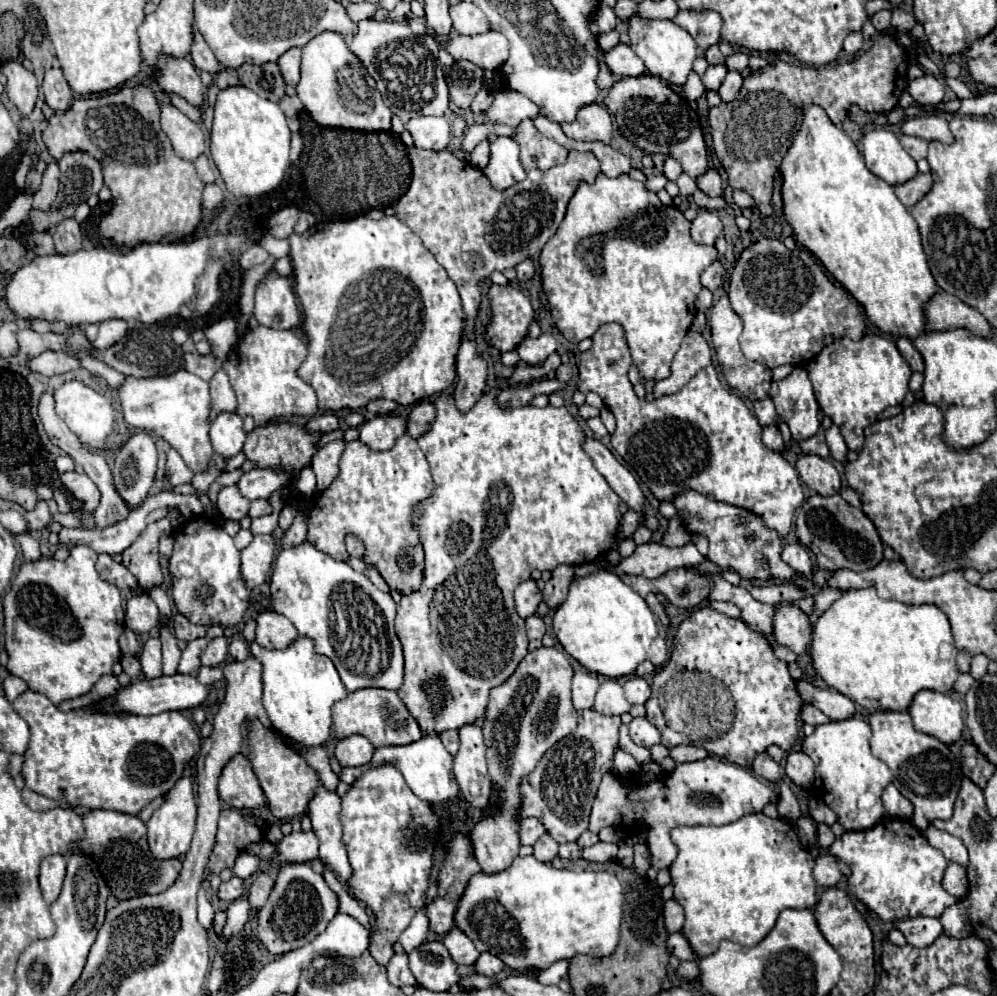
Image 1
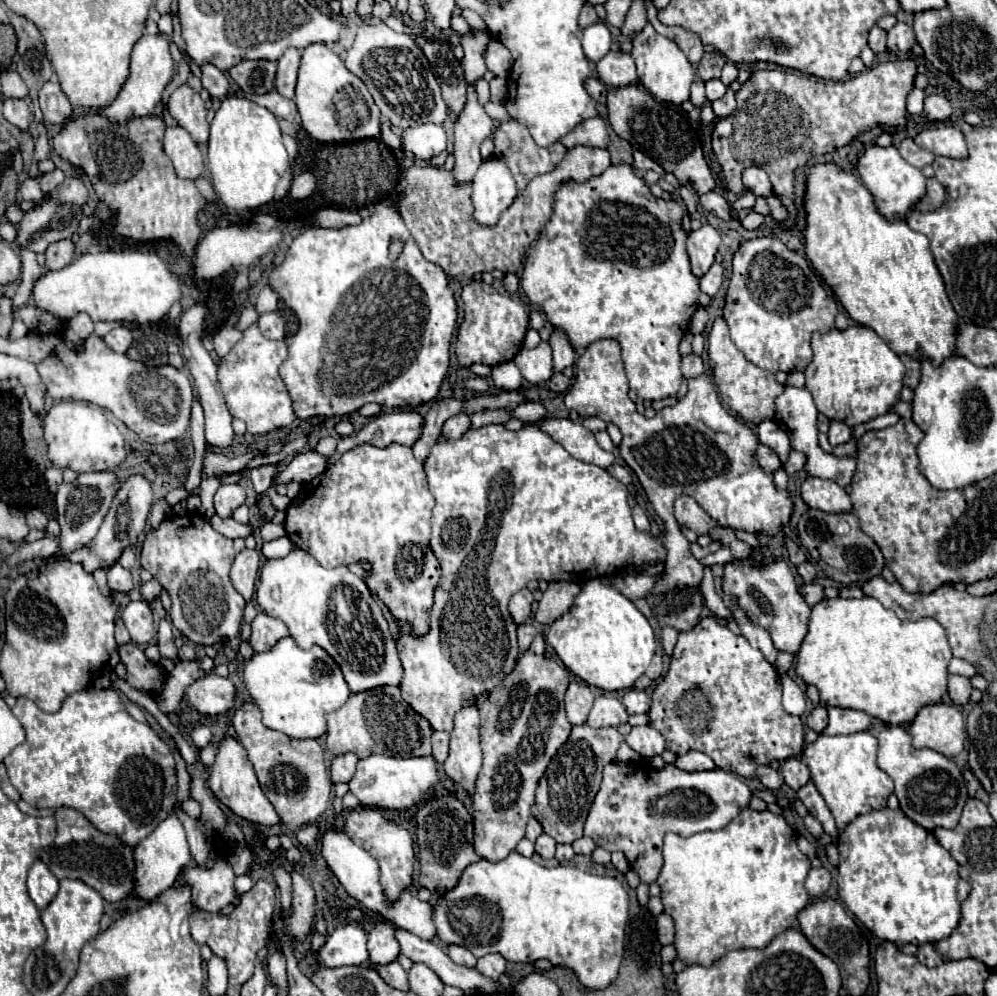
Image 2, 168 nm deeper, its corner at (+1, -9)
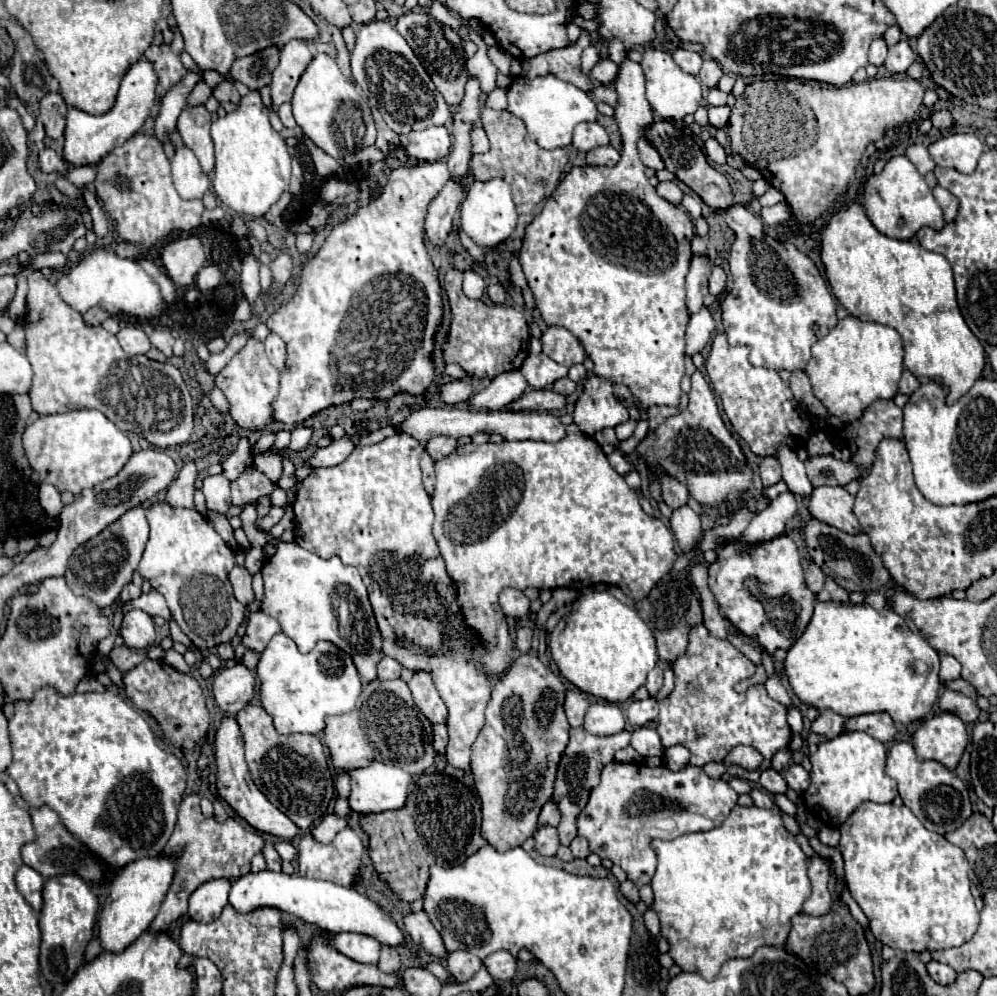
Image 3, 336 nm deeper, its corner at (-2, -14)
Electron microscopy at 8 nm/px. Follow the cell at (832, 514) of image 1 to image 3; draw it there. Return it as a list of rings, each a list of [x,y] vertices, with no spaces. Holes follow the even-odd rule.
[[[816,518],[808,520],[806,528],[806,548],[810,558],[822,568],[824,574],[832,574],[834,582],[838,586],[842,586],[848,592],[868,592],[868,590],[878,590],[880,586],[884,586],[890,580],[888,570],[882,564],[882,558],[874,552],[874,548],[870,546],[870,538],[868,534],[860,532],[860,534],[848,534],[842,532],[830,524],[824,524]]]

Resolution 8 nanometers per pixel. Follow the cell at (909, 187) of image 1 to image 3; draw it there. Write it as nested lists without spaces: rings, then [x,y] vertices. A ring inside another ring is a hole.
[[[942,186],[934,188],[934,198],[936,198],[936,202],[940,204],[940,208],[944,212],[944,220],[952,222],[956,218],[956,212],[958,212],[958,200]]]

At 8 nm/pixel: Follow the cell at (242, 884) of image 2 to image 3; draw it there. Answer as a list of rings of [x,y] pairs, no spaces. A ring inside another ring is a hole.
[[[264,870],[258,874],[244,874],[232,884],[230,904],[240,912],[250,912],[260,906],[274,906],[282,912],[302,918],[308,924],[316,924],[318,928],[326,932],[334,932],[334,934],[358,932],[358,934],[372,936],[380,944],[386,944],[392,948],[406,944],[402,930],[376,902],[372,902],[370,898],[366,898],[364,894],[352,888],[344,888],[344,886],[324,882],[324,880],[288,876],[284,872],[270,872],[270,870]]]

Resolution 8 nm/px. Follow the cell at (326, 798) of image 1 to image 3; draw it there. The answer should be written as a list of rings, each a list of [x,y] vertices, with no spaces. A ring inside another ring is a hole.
[[[424,910],[404,914],[404,928],[410,934],[410,938],[416,944],[420,944],[426,952],[430,952],[432,956],[438,956],[438,958],[446,956],[442,938],[440,938],[438,930],[432,926],[432,922]]]

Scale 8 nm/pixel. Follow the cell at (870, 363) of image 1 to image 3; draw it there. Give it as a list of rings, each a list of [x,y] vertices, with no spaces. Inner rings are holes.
[[[852,316],[840,320],[834,330],[812,346],[812,360],[806,366],[814,396],[826,406],[830,416],[836,416],[842,422],[862,418],[864,410],[876,400],[894,398],[898,394],[902,370],[902,340],[898,332]]]

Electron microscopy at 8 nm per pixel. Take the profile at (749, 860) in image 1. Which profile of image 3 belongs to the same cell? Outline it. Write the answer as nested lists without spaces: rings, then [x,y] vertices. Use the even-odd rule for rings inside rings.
[[[734,806],[726,822],[714,830],[708,832],[696,832],[696,834],[684,834],[674,840],[654,840],[654,850],[658,854],[658,868],[652,878],[652,890],[654,890],[654,904],[652,910],[662,920],[662,936],[670,944],[670,956],[672,960],[684,970],[684,972],[696,972],[706,980],[714,980],[722,968],[722,964],[730,958],[750,958],[760,946],[784,946],[790,934],[790,920],[794,914],[802,912],[804,900],[810,896],[810,880],[808,880],[808,858],[802,852],[796,838],[784,828],[782,814],[774,810],[762,810],[758,806]]]

